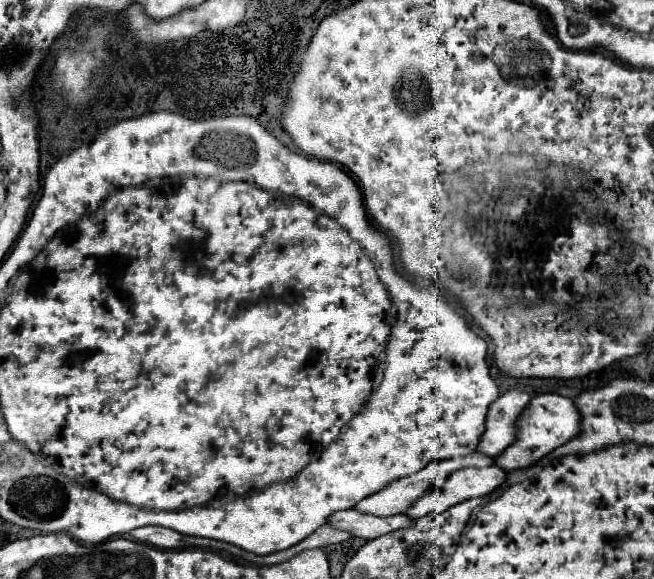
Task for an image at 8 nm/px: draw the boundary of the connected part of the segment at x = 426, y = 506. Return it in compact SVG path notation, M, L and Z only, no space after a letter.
M484 467L484 469L458 469L442 483L432 487L428 493L424 493L416 503L412 503L404 515L408 517L424 517L426 513L442 513L448 507L472 499L472 497L482 497L500 487L506 479L506 471L500 467Z

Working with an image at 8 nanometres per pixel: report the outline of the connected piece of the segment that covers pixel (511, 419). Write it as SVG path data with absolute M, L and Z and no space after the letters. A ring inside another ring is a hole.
M510 389L504 395L500 395L488 407L486 429L476 445L476 451L490 457L500 455L500 451L508 447L508 443L514 441L514 435L516 435L514 423L528 401L530 401L528 393L518 391L518 389Z

